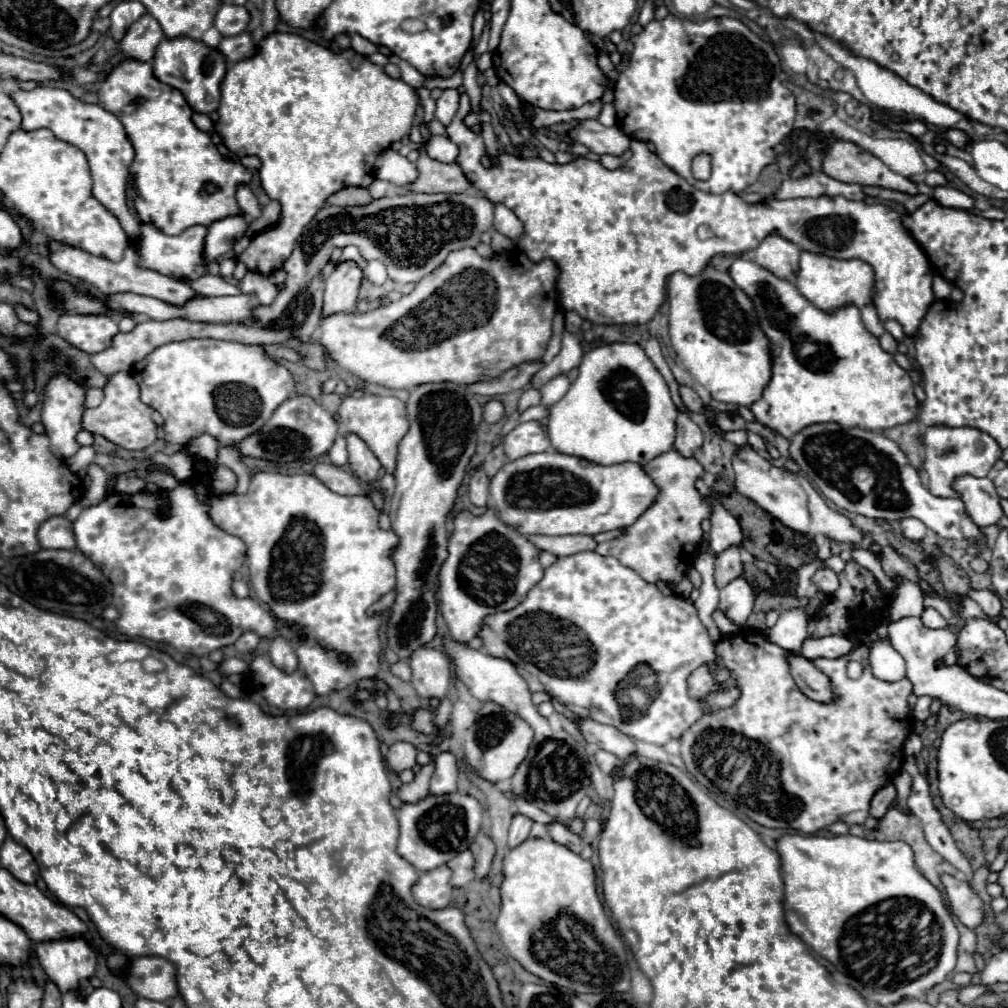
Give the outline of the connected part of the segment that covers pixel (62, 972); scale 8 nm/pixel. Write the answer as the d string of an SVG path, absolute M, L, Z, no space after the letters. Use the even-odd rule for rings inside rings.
M85 938L39 942L35 952L45 974L61 994L75 990L81 980L95 974L97 956Z

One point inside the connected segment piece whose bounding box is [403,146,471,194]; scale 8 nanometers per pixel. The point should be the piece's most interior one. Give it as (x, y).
(434, 176)

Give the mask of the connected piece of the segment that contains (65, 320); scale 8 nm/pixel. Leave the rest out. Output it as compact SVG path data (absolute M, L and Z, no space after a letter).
M61 314L57 322L57 332L63 340L77 346L87 354L103 352L111 346L113 336L119 332L117 320L109 314L81 316L81 314Z

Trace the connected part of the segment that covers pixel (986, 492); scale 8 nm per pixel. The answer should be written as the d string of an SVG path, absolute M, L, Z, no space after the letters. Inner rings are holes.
M965 474L955 478L951 486L963 500L969 516L977 526L983 528L1001 520L1003 510L999 506L999 496L989 478L975 478Z

